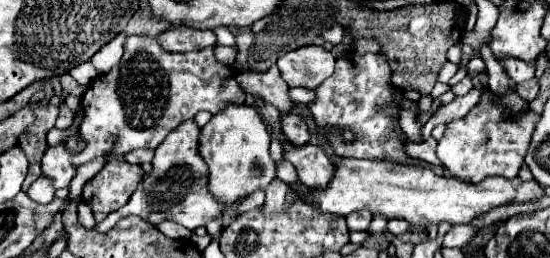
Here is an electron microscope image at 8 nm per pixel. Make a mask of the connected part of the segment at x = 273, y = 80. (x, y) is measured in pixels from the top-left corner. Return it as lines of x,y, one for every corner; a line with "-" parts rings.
271,66
265,74
257,74
257,72
239,72
237,74
237,82
253,96
259,96
265,104
275,106
279,112
287,112
293,102
287,94
289,86
281,80
279,68

